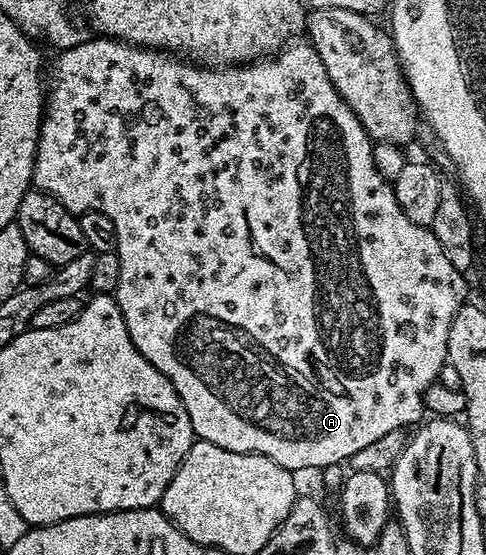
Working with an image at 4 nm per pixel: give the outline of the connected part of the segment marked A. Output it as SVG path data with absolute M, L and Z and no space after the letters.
M105 35L91 36L76 47L61 50L55 56L58 58L54 61L54 70L51 73L49 70L48 73L48 92L44 97L44 112L38 136L38 150L34 160L32 185L35 190L49 193L51 197L55 197L69 213L81 215L100 211L104 215L108 215L108 219L112 219L112 223L116 226L117 254L120 263L120 279L116 296L120 311L124 315L124 323L128 327L128 335L134 346L140 351L140 355L144 355L144 359L148 359L148 363L152 363L152 367L156 367L156 371L165 375L172 383L176 395L180 395L180 399L184 403L184 411L188 411L188 419L192 423L192 431L197 440L216 443L216 447L224 447L224 451L259 453L280 463L280 467L291 471L299 471L298 469L325 471L349 462L350 457L356 455L356 451L368 447L368 443L376 443L376 439L388 435L388 431L405 430L406 425L414 427L423 420L426 389L438 381L438 373L442 365L448 361L446 352L448 351L448 331L452 327L452 319L456 319L456 311L460 311L460 307L467 304L468 301L468 297L466 297L467 278L452 267L448 255L444 255L444 247L440 247L440 243L436 243L436 235L433 231L425 225L412 223L412 219L408 219L408 215L404 215L404 211L400 211L400 203L396 201L393 184L386 181L384 175L380 175L380 171L376 171L376 163L372 163L374 147L370 136L364 131L360 119L356 119L356 115L348 107L348 103L344 103L344 99L336 91L336 87L332 83L332 79L328 77L328 71L320 59L320 55L314 50L314 46L309 43L298 44L291 43L281 51L257 61L225 67L199 67L197 64L187 63L165 51L144 49L141 45L129 45L127 41L116 41Z

